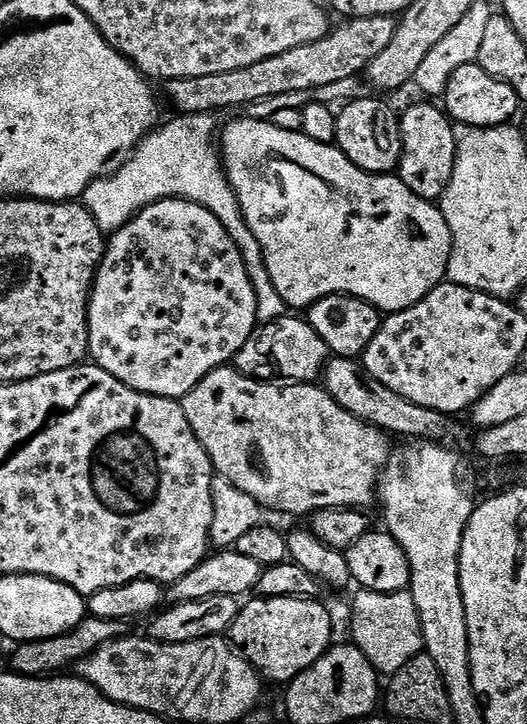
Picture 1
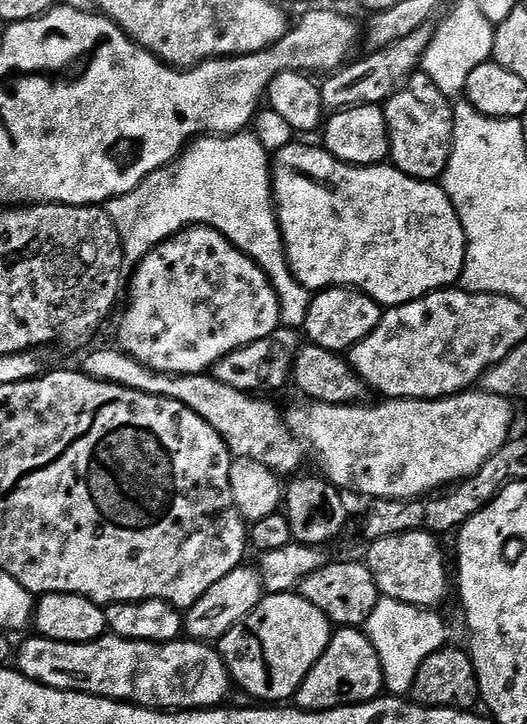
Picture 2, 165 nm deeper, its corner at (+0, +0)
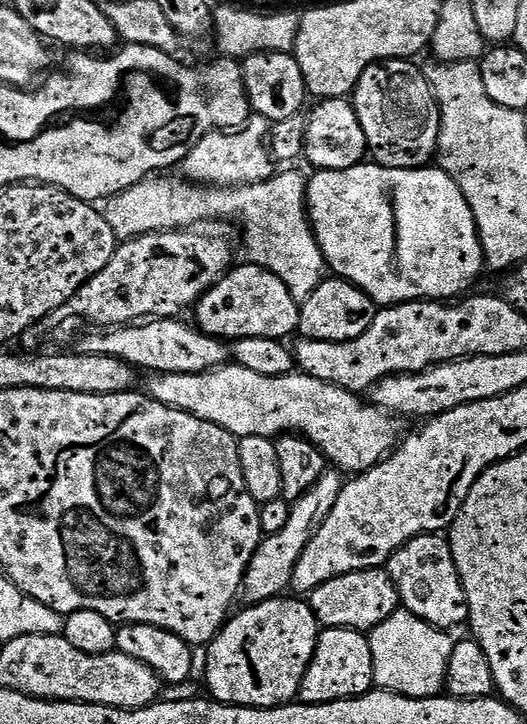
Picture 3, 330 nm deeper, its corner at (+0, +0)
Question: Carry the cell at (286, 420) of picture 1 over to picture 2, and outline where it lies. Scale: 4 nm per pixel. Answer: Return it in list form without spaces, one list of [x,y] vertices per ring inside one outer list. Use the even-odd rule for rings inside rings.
[[[100,348],[97,352],[90,353],[82,364],[82,371],[95,380],[110,382],[123,388],[133,388],[135,392],[142,394],[164,396],[167,400],[182,402],[182,406],[194,410],[194,414],[201,416],[224,439],[233,457],[258,462],[275,474],[283,474],[282,472],[296,474],[301,471],[300,463],[303,462],[304,456],[306,460],[305,449],[288,429],[282,412],[268,401],[271,399],[234,390],[234,386],[226,386],[210,374],[167,376],[142,367],[125,352],[112,348]]]

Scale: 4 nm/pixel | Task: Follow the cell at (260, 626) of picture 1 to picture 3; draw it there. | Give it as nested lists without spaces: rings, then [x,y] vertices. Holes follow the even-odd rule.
[[[277,598],[267,600],[261,604],[254,604],[245,607],[245,612],[237,611],[235,615],[229,619],[228,623],[220,629],[220,633],[216,635],[216,639],[211,644],[207,645],[208,652],[208,688],[211,699],[218,704],[234,704],[238,708],[282,708],[286,704],[293,703],[299,697],[300,687],[304,681],[306,670],[310,666],[310,662],[316,653],[316,643],[320,641],[320,633],[322,625],[316,621],[316,615],[312,612],[311,603],[304,598],[292,598],[296,600],[288,600],[289,598]]]

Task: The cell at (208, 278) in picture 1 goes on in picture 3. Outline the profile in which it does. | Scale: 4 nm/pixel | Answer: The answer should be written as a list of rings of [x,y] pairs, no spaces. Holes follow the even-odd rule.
[[[255,262],[233,267],[194,305],[200,332],[217,340],[235,342],[246,338],[283,341],[300,327],[300,304],[270,270]]]

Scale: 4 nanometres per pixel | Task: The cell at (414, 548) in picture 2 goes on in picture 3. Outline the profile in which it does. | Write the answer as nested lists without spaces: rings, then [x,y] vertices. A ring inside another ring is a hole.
[[[429,534],[419,536],[410,542],[406,542],[388,559],[386,570],[394,582],[394,586],[400,595],[400,603],[407,611],[413,612],[419,620],[425,620],[428,624],[441,630],[453,630],[459,624],[468,624],[468,599],[462,578],[458,574],[458,566],[454,562],[451,543],[443,535]]]

